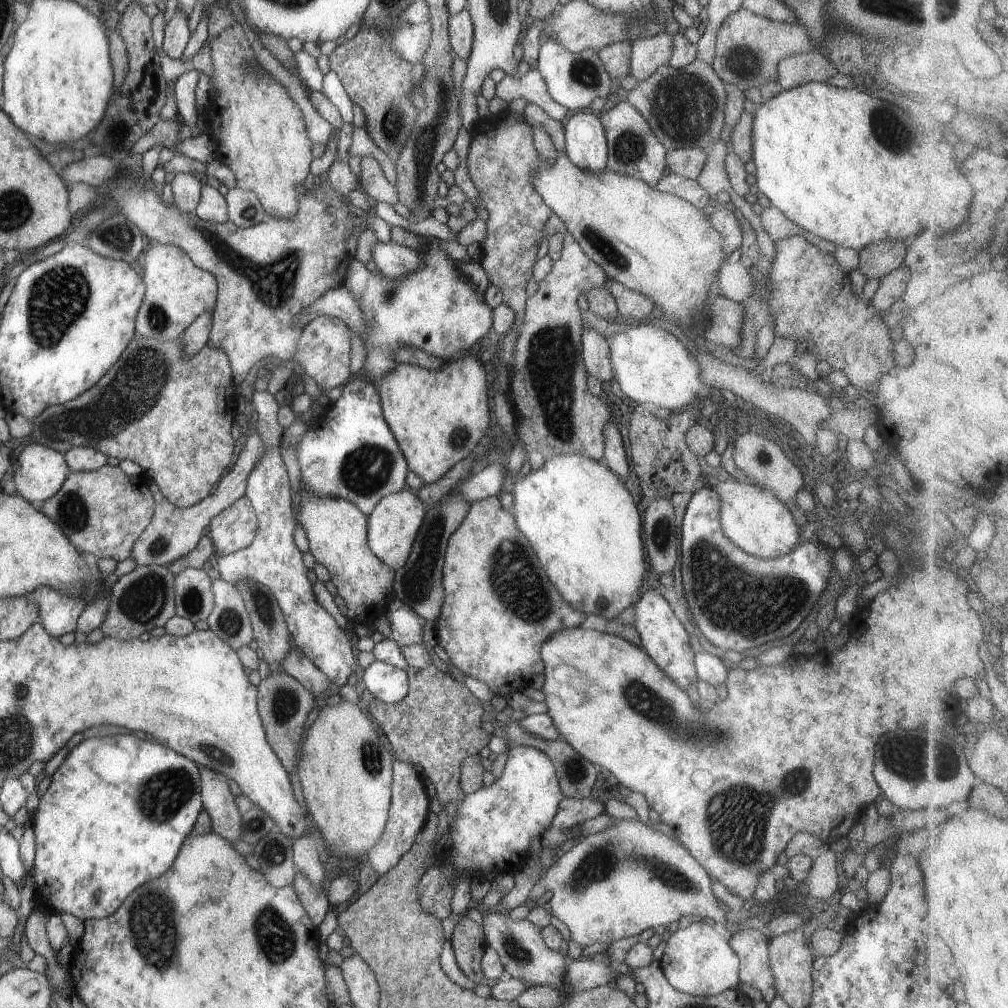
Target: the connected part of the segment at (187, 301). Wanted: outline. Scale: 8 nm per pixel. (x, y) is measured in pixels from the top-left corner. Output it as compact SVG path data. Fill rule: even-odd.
M152 242L144 251L141 266L145 290L136 314L135 334L153 340L175 340L196 316L203 311L212 312L216 303L215 277L197 268L186 252L176 246Z

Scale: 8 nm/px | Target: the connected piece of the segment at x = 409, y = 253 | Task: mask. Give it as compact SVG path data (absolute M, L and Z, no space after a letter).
M377 241L371 249L372 260L380 274L388 279L401 279L420 268L420 254L404 245Z

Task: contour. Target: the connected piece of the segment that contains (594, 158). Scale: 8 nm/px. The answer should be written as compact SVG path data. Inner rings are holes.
M577 110L564 127L567 158L583 172L600 173L606 168L606 138L600 119L590 110Z

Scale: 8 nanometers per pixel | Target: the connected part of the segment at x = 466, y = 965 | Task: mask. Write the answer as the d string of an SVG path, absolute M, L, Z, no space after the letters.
M467 914L456 918L450 944L461 972L475 984L484 982L480 958L484 953L486 940L482 926L469 919Z

